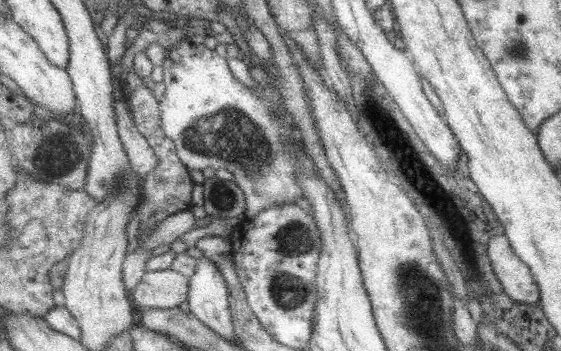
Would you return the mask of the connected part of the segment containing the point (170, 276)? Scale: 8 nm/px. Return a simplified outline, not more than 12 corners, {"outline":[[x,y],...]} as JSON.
{"outline":[[148,271],[131,297],[139,307],[173,309],[190,298],[190,279]]}

